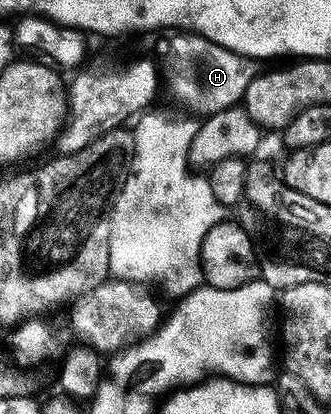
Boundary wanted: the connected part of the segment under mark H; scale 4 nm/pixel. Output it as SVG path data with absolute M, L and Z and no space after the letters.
M176 33L172 39L172 87L176 95L184 103L193 107L191 110L204 111L205 116L213 115L219 111L225 111L228 107L235 107L243 100L246 93L246 85L258 74L257 60L247 59L235 55L230 49L218 45L201 35L191 33Z

